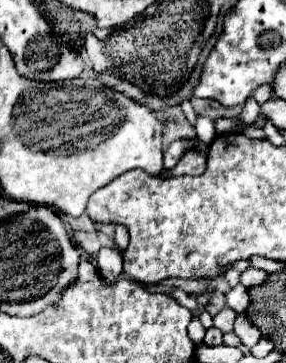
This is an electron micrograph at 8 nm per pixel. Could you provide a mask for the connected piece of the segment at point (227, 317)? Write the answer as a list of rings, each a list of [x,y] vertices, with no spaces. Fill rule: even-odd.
[[[225,307],[225,309],[221,309],[221,311],[215,315],[213,325],[215,325],[217,329],[221,329],[223,334],[229,333],[229,331],[233,331],[233,321],[235,321],[235,317],[237,317],[237,313],[235,313],[233,309]]]

